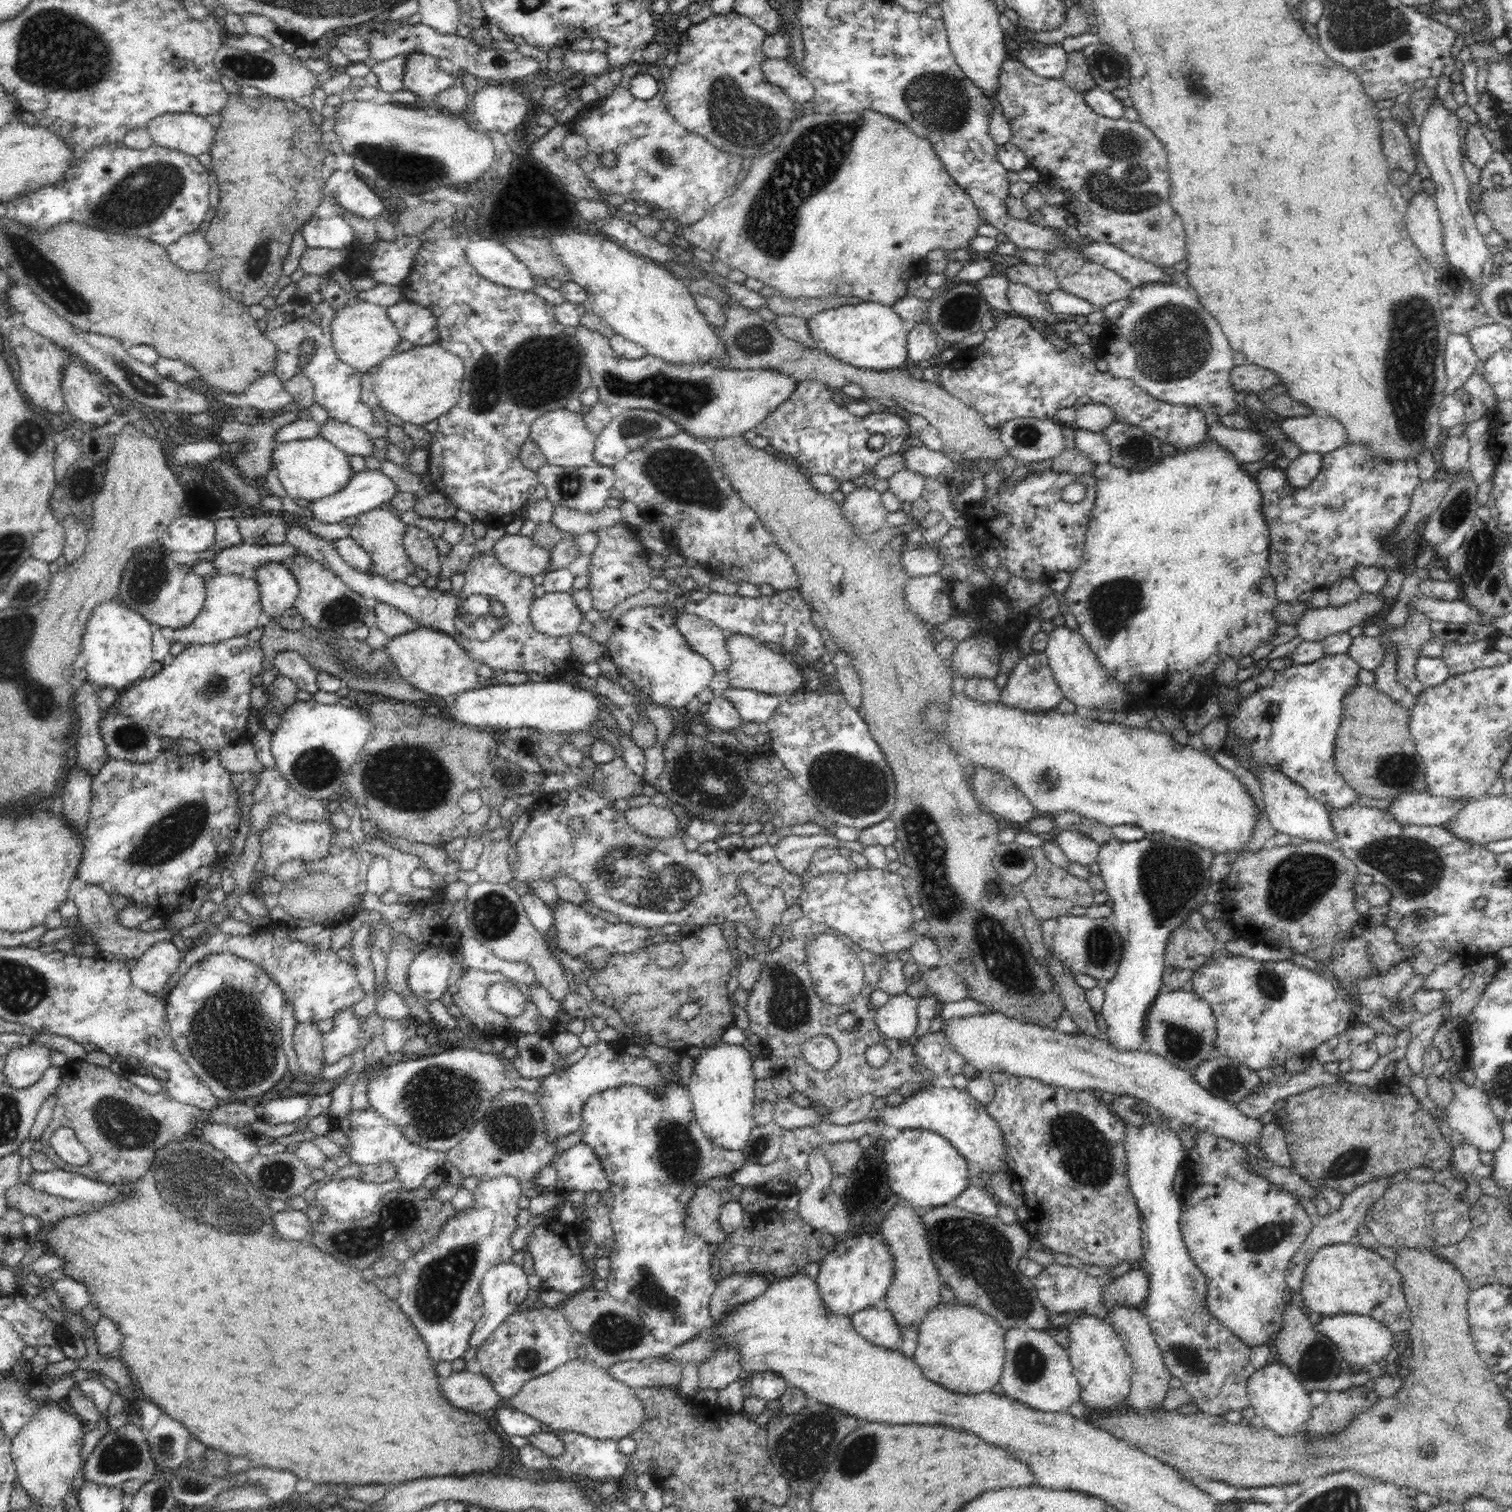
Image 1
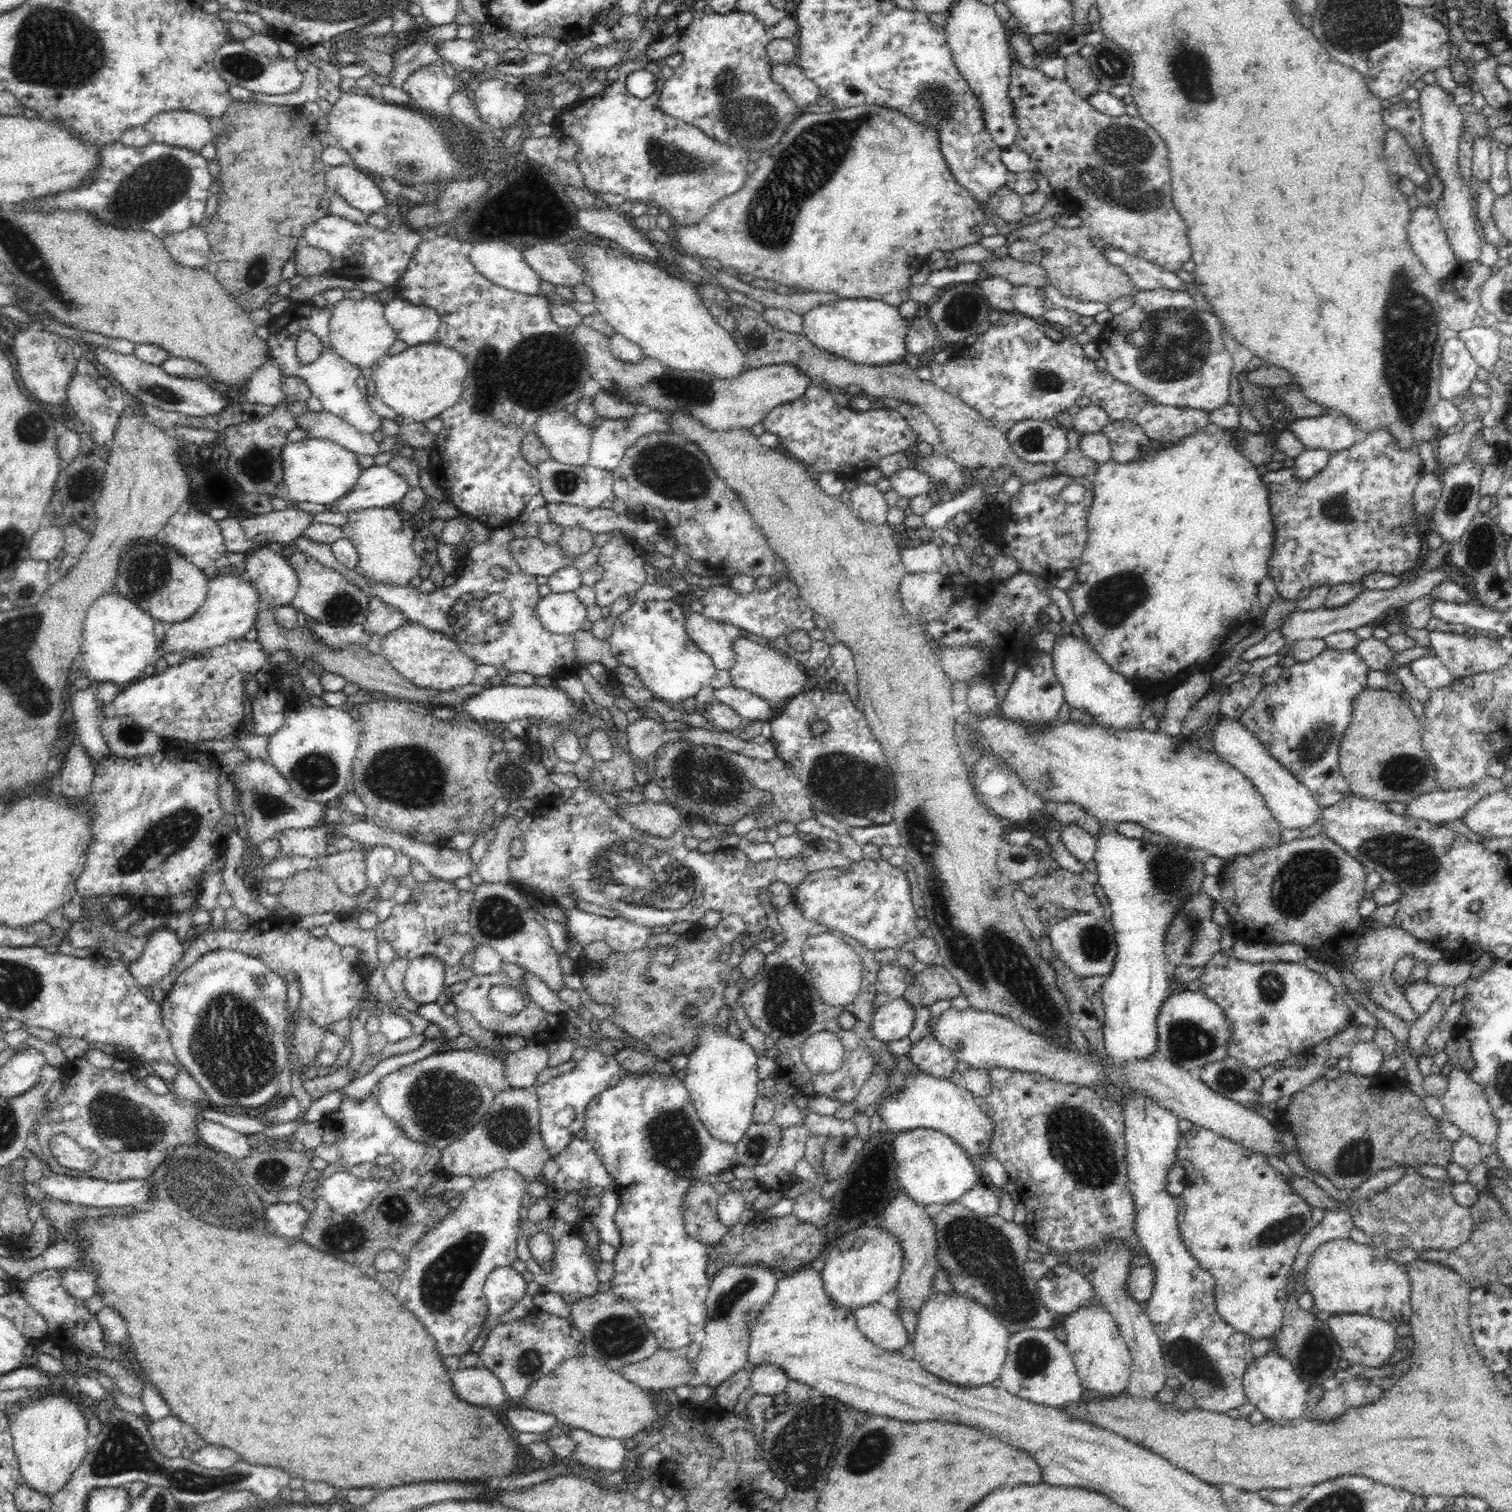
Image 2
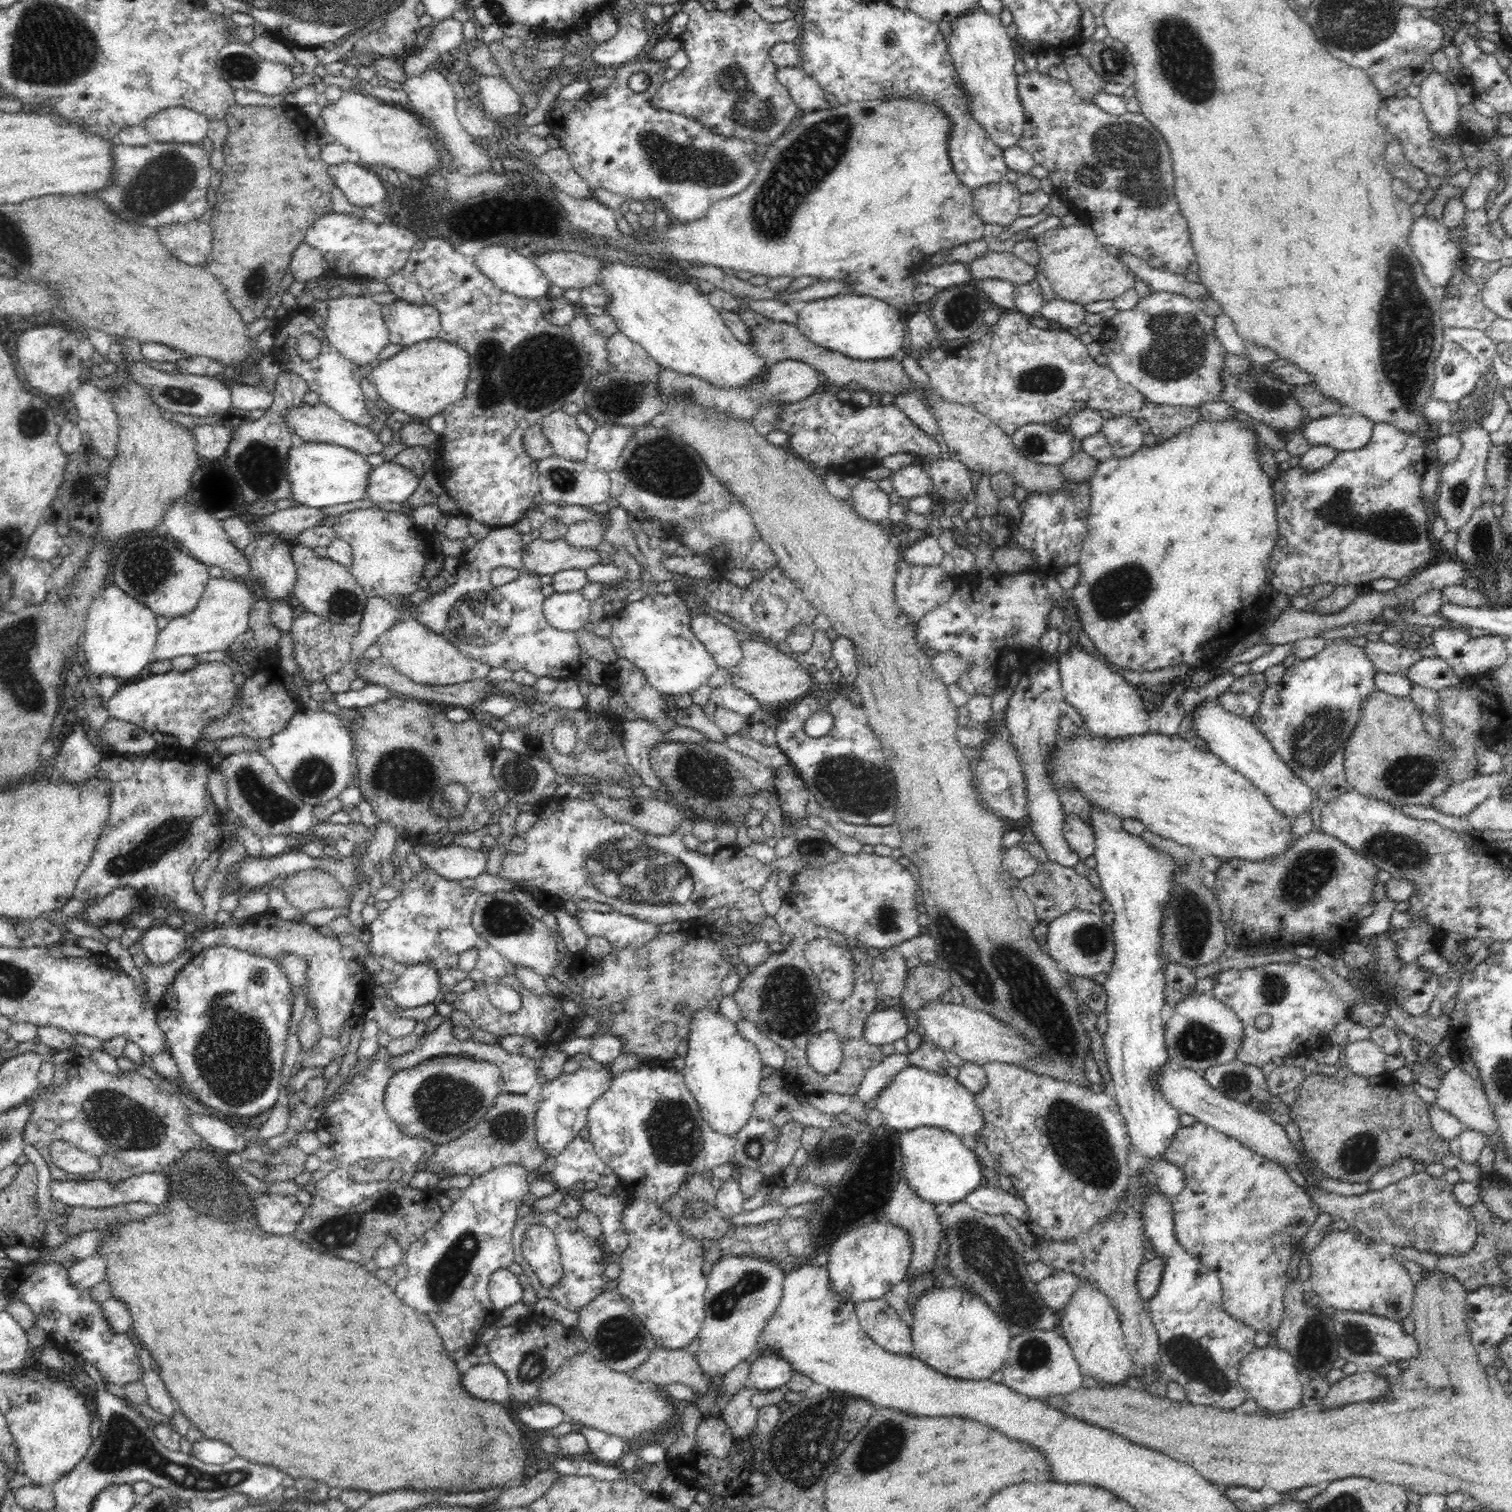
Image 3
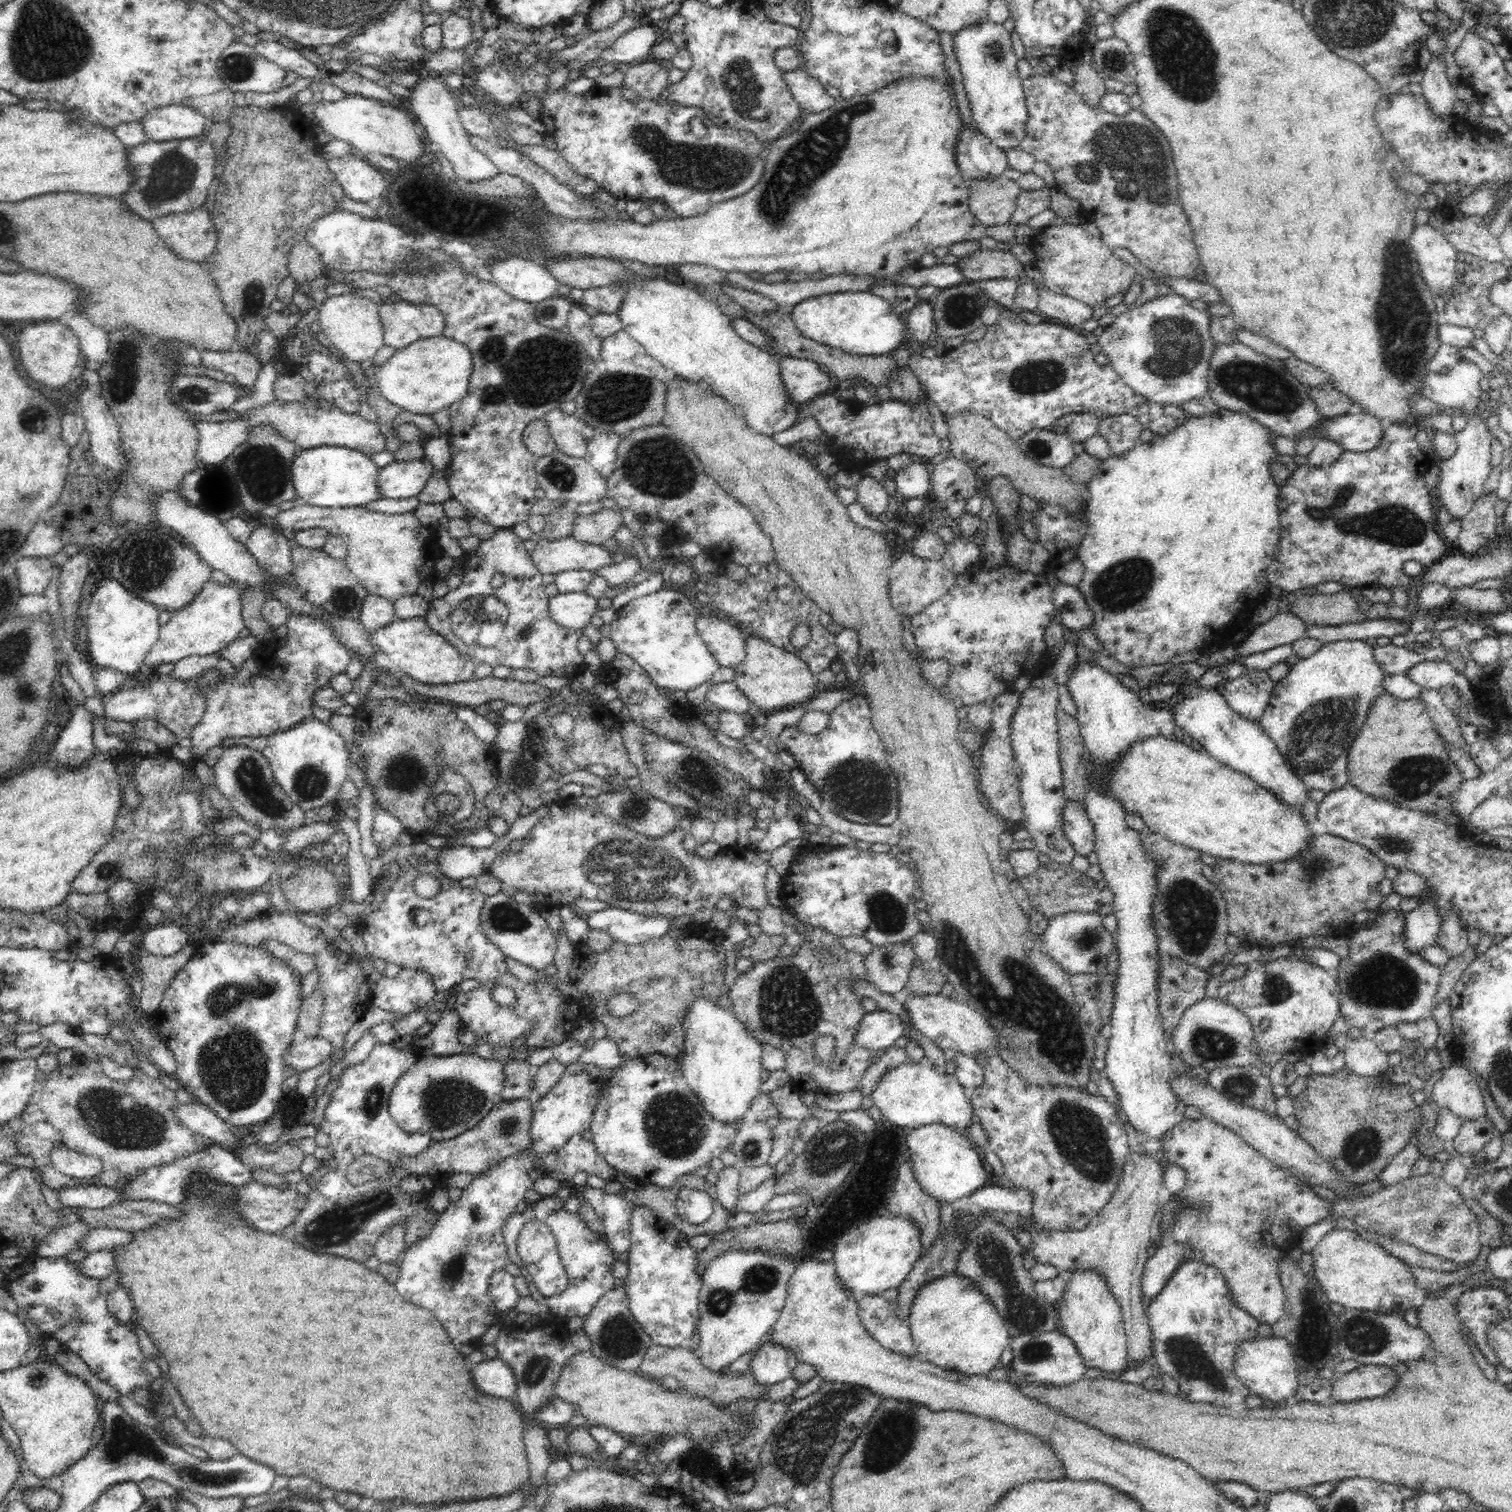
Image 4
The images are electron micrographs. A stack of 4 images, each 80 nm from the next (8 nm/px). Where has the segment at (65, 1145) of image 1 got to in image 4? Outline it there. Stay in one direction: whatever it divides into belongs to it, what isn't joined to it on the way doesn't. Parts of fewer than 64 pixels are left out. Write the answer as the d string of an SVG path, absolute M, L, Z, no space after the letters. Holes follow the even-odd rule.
M66 1146L54 1147L50 1155L54 1168L72 1178L86 1178L92 1181L103 1169L100 1159L80 1154Z

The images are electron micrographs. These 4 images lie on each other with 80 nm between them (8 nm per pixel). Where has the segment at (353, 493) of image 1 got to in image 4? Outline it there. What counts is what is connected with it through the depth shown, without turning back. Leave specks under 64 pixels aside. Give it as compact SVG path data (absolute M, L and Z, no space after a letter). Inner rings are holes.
M425 457L393 461L380 467L377 478L377 490L381 498L412 498L426 486L434 465Z

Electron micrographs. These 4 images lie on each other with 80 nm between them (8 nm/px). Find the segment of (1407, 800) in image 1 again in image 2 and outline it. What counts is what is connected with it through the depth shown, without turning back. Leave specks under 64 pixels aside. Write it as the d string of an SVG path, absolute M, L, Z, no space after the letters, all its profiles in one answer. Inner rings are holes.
M1488 777L1468 789L1434 791L1406 802L1408 819L1422 819L1436 825L1462 819L1472 806L1494 792L1504 790L1502 778Z

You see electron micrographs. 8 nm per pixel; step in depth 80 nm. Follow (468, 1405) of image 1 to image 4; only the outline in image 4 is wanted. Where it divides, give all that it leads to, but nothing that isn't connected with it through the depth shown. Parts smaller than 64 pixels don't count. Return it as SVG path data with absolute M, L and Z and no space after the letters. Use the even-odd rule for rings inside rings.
M498 1357L481 1361L472 1370L472 1382L474 1386L488 1394L498 1398L514 1398L516 1394L516 1379L510 1366Z

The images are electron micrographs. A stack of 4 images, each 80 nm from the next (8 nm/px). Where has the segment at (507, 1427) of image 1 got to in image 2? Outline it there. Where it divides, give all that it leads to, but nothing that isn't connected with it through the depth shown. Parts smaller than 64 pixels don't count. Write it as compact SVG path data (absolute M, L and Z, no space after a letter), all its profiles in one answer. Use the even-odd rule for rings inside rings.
M524 1406L510 1408L510 1410L504 1412L504 1416L506 1416L508 1428L516 1434L521 1432L547 1432L557 1424L557 1420L553 1414L530 1410Z

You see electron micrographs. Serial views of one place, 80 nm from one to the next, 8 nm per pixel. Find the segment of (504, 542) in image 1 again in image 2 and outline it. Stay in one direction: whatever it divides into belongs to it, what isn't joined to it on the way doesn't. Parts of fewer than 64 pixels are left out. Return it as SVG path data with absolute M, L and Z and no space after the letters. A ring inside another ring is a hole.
M516 537L509 542L509 553L516 559L520 571L530 576L547 576L562 568L572 567L578 558L564 557L558 543L546 544L538 537Z

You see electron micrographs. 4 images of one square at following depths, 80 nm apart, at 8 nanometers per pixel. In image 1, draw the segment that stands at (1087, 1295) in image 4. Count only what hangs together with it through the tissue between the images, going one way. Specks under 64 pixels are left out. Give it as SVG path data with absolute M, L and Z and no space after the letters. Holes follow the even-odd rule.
M1086 1314L1074 1318L1067 1329L1069 1361L1074 1368L1074 1377L1080 1387L1080 1401L1084 1403L1086 1412L1118 1410L1122 1405L1128 1405L1126 1402L1131 1388L1132 1359L1127 1355L1109 1319L1104 1321Z

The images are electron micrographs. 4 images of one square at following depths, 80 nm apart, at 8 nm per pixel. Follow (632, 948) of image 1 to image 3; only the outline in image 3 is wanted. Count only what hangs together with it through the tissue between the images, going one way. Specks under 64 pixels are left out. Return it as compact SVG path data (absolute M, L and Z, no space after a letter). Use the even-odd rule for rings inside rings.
M576 912L576 921L584 934L603 936L613 948L640 948L659 932L658 924L650 924L618 912Z

